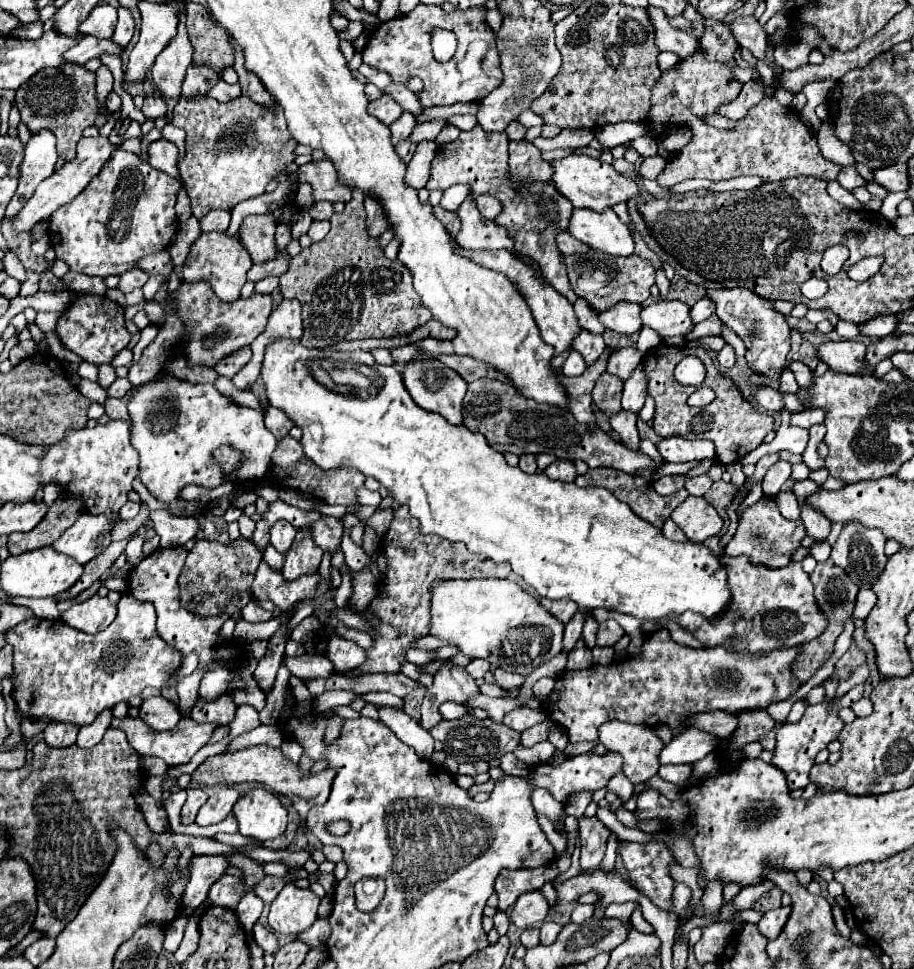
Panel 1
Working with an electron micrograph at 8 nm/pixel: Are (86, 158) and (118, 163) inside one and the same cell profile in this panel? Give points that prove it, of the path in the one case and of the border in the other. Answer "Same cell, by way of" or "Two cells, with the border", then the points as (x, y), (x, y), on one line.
Two cells, with the border (76, 197), (90, 185), (91, 180), (94, 180), (101, 173), (107, 160), (121, 146)

